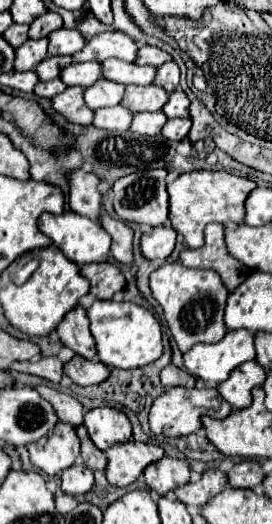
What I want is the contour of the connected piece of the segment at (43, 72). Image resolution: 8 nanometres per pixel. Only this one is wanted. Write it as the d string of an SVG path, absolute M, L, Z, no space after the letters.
M49 56L49 58L45 58L45 60L35 68L35 72L37 72L39 80L53 80L53 78L59 78L61 70L63 70L65 66L69 66L71 62L73 62L71 56Z

